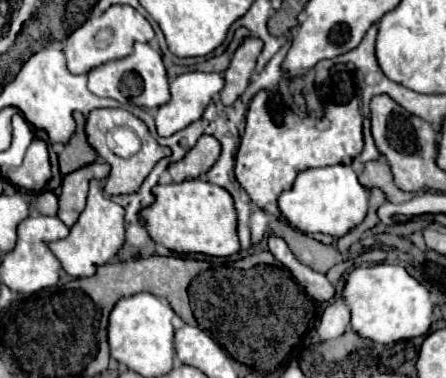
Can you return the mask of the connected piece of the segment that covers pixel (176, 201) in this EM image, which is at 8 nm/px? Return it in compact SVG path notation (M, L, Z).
M188 179L182 183L156 185L152 187L152 195L154 203L140 211L140 219L152 241L180 255L204 253L210 257L226 257L240 251L236 211L226 189L202 179Z

